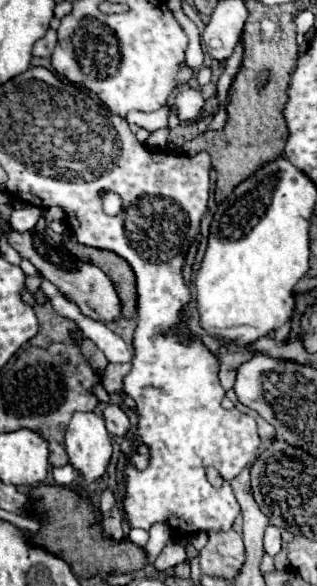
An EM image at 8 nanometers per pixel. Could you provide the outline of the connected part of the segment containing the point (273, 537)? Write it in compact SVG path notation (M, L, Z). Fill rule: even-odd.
M270 524L264 534L264 552L276 556L280 550L282 550L282 532Z

